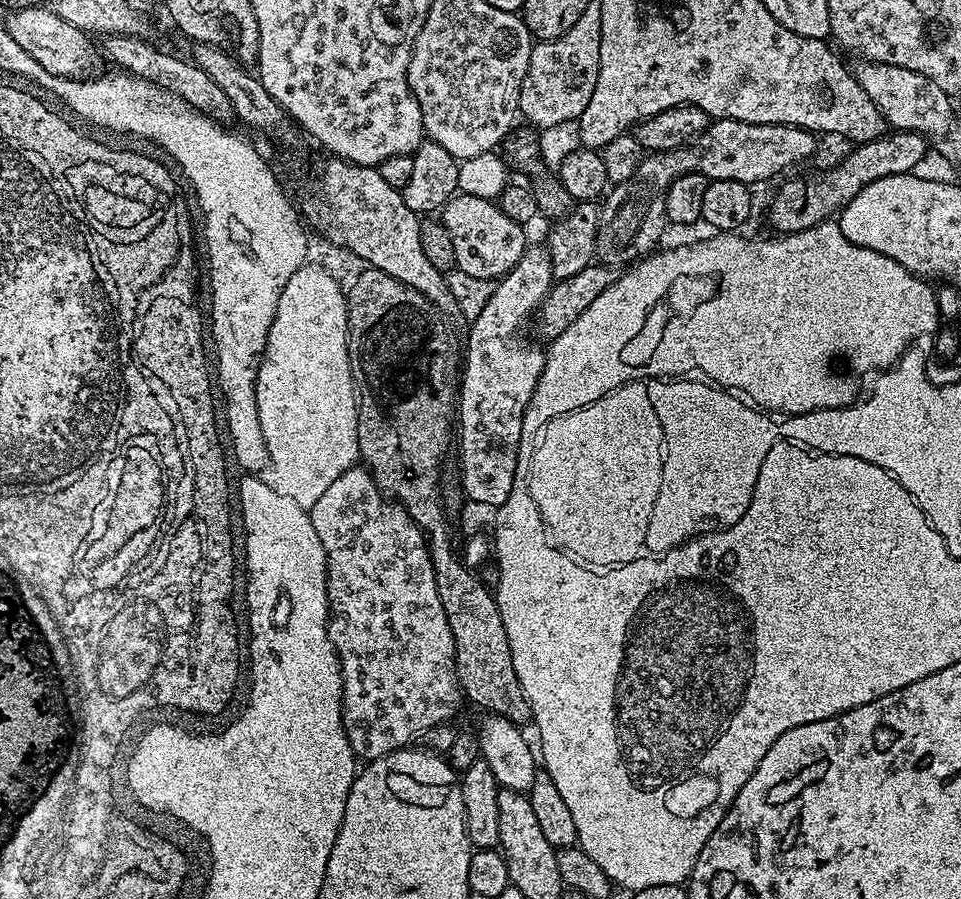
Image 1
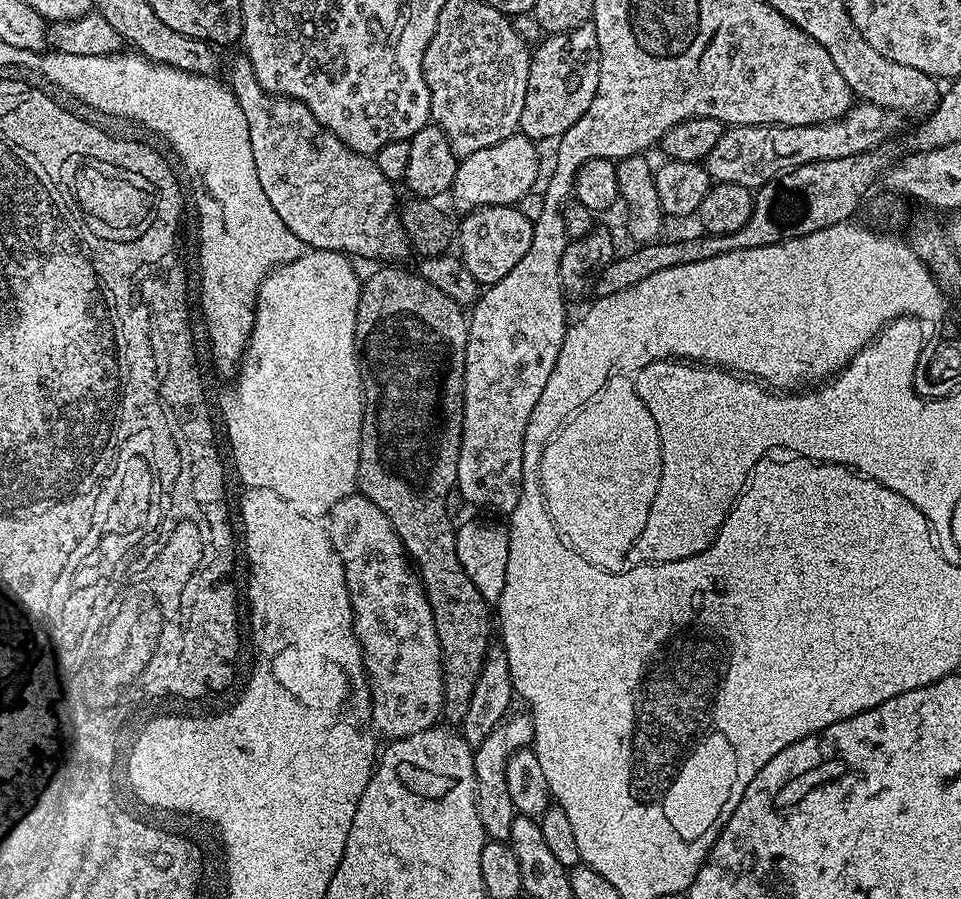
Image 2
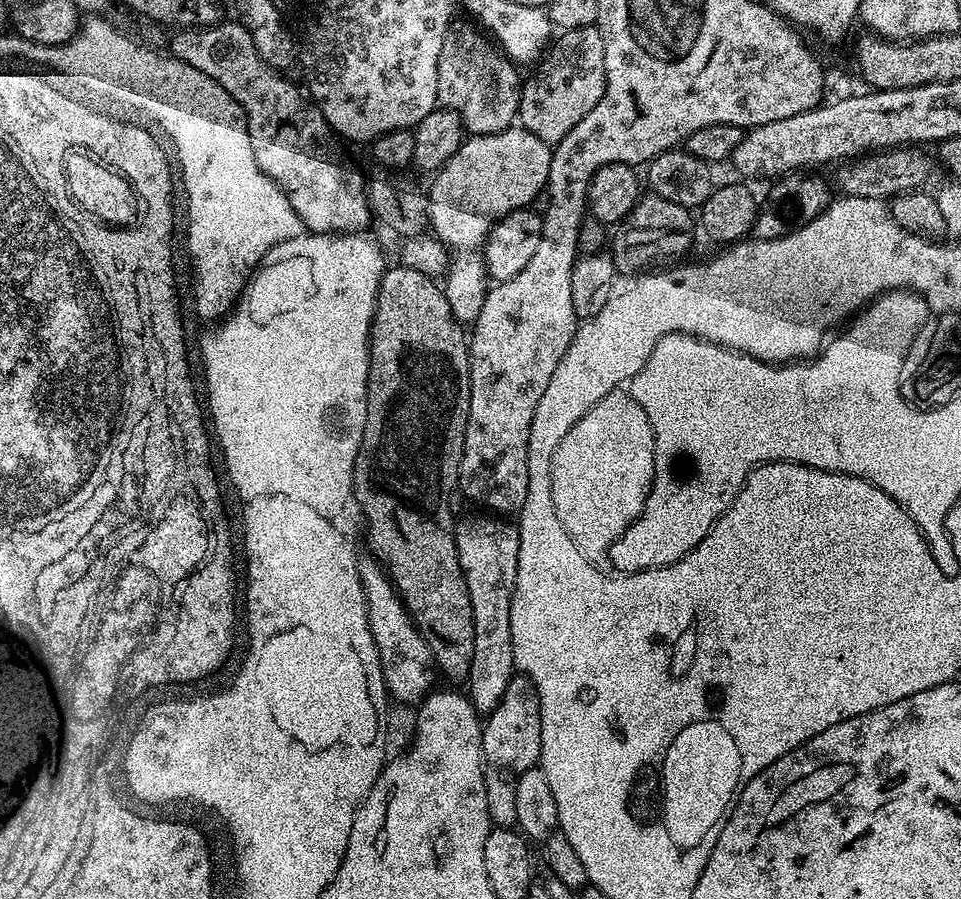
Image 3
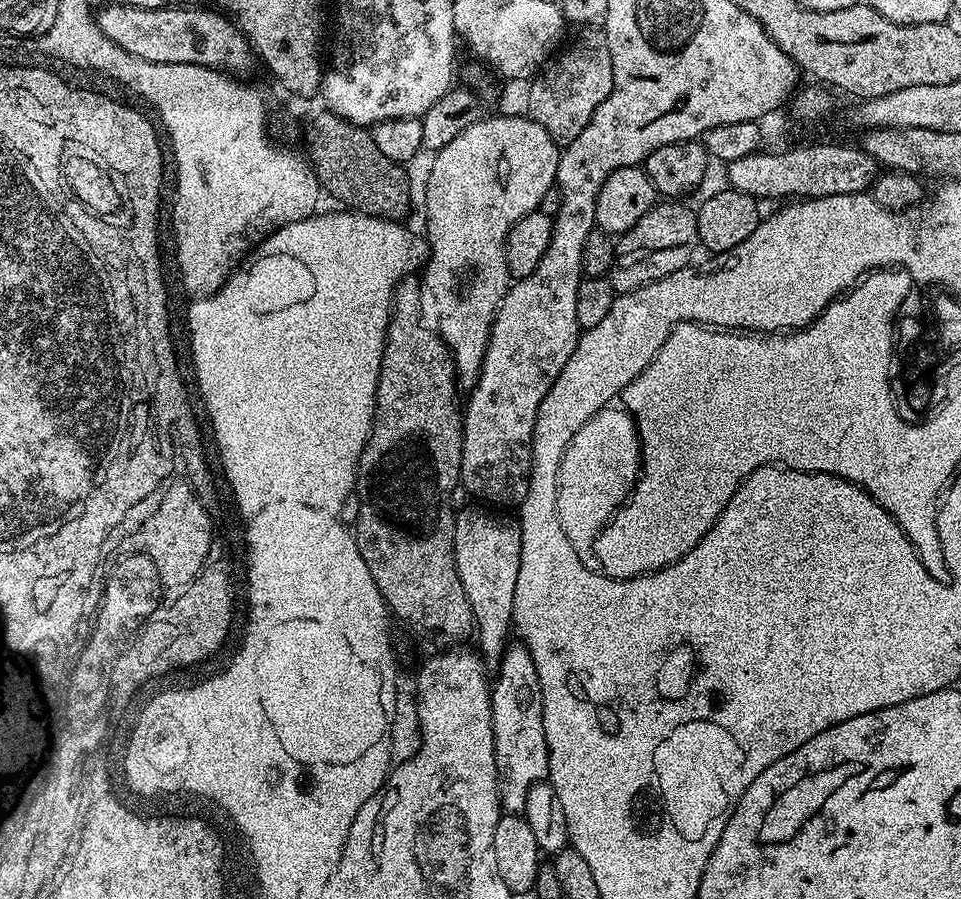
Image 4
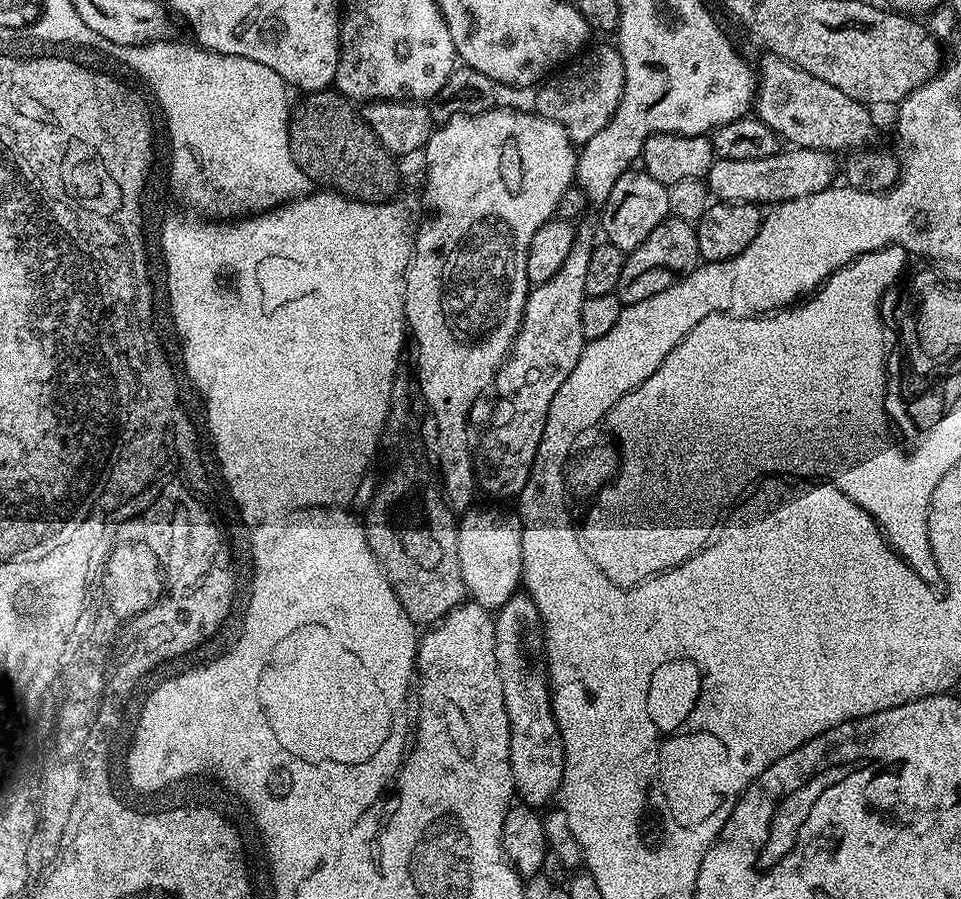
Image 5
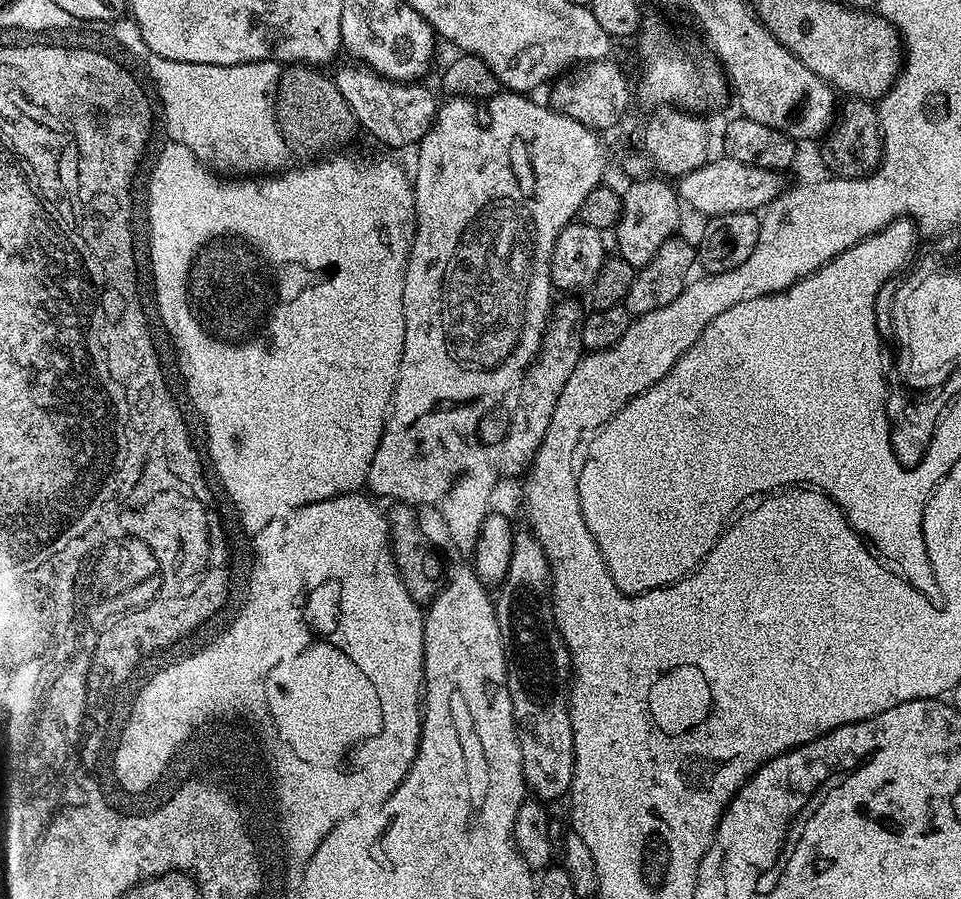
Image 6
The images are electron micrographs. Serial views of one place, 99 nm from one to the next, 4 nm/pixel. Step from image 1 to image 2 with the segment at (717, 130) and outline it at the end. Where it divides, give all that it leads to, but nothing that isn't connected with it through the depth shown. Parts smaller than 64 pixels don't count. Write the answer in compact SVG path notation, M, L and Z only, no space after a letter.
M857 103L844 115L843 120L831 120L828 124L810 126L761 126L742 124L725 127L714 150L710 150L706 167L713 181L721 184L737 184L758 190L763 184L771 184L782 174L810 162L850 158L879 148L893 138L900 128L901 113L882 106Z

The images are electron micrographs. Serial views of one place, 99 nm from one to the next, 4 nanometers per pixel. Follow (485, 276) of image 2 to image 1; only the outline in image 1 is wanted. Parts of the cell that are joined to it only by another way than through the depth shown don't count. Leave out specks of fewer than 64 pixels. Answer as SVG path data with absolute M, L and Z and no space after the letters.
M457 194L444 205L442 219L450 238L454 238L456 268L471 277L497 281L522 258L526 241L525 225L507 216L499 203L471 194Z

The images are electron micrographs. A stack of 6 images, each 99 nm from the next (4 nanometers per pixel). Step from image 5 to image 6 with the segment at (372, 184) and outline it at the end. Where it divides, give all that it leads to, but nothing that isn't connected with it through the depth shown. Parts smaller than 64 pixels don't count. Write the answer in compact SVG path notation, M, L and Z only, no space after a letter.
M294 64L280 73L276 87L276 121L293 157L323 157L324 148L340 148L358 133L356 119L350 106L346 106L346 98L342 98L342 90L338 90L331 75L323 76L320 72L323 71L312 66Z

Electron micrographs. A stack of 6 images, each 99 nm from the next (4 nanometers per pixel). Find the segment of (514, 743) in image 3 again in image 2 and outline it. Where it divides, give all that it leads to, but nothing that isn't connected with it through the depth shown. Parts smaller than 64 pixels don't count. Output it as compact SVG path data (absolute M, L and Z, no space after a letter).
M509 715L503 719L495 730L489 734L481 745L476 747L472 753L474 758L474 778L476 779L476 805L478 806L478 818L482 818L484 834L488 840L502 840L507 842L510 838L510 826L514 826L514 818L518 815L514 802L510 799L510 790L506 783L506 762L515 752L527 749L533 743L532 718L531 715L524 716Z

